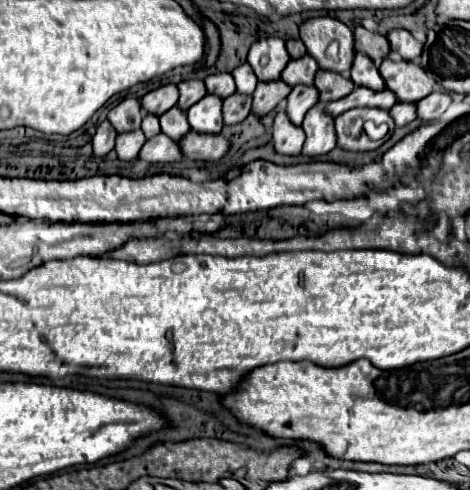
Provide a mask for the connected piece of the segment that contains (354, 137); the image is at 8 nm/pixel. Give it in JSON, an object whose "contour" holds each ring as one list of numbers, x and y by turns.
{"contour":[[350,109,336,117,336,135,338,135,338,147,348,151,372,151,382,145,382,141,372,141,364,133,362,125,366,121,376,123,388,123,390,131,394,131,394,119,384,109]]}

